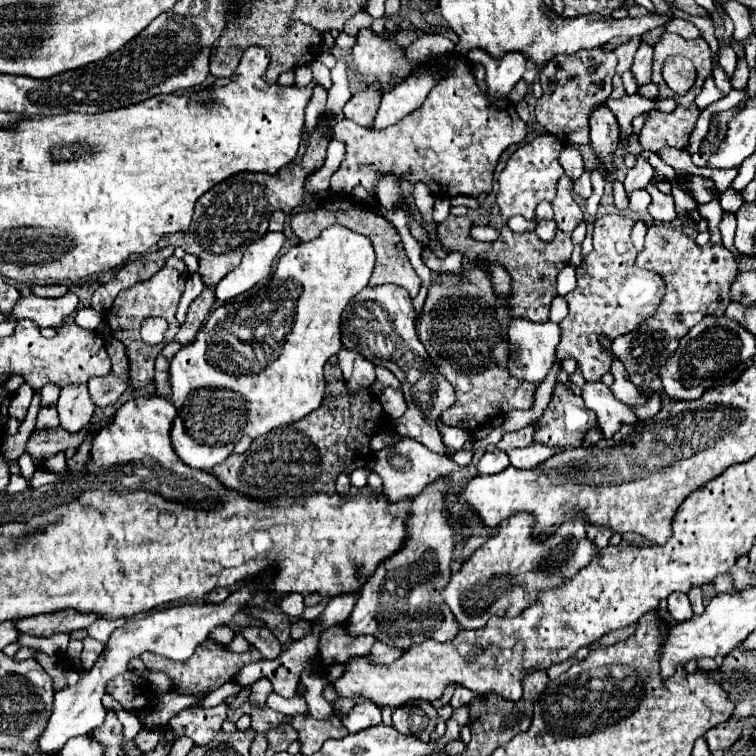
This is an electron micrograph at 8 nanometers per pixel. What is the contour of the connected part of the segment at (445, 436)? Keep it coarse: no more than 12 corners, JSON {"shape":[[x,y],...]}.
{"shape":[[441,420],[437,426],[446,447],[459,451],[470,433],[447,426]]}

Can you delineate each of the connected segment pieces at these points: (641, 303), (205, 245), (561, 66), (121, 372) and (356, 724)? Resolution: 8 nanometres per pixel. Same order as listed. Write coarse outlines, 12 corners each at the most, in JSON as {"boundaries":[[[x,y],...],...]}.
{"boundaries":[[[594,221],[566,295],[560,361],[600,381],[616,339],[652,317],[664,277],[636,265],[634,221]],[[308,133],[302,163],[238,173],[206,191],[186,233],[208,287],[240,265],[274,209],[300,205],[328,139]],[[558,54],[542,69],[538,123],[590,143],[588,115],[612,91],[616,55]],[[110,339],[112,373],[92,377],[96,407],[112,405],[128,389],[130,359],[124,343]],[[358,703],[344,717],[350,733],[374,727],[382,721],[380,707]]]}

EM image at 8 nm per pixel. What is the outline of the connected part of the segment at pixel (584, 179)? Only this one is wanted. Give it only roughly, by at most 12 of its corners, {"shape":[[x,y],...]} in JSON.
{"shape":[[586,171],[574,181],[574,193],[582,199],[592,195],[590,175]]}

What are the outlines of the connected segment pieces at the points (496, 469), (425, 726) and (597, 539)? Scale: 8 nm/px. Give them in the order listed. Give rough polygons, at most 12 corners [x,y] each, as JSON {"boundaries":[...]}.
{"boundaries":[[[504,451],[484,453],[476,465],[480,473],[500,473],[510,465]],[[430,701],[396,707],[392,725],[402,735],[430,739],[436,707]],[[588,525],[588,537],[604,549],[612,535],[608,525]]]}

